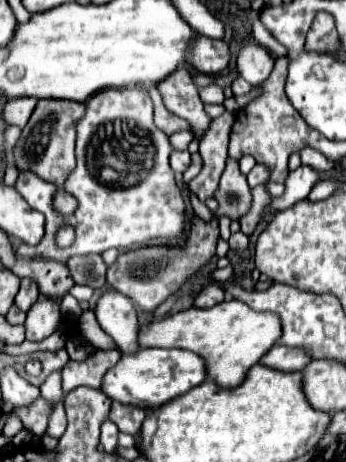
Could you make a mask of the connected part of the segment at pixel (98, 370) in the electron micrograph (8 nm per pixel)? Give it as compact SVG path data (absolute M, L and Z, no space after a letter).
M95 351L83 363L69 361L63 369L63 391L69 393L79 385L99 389L103 375L107 373L109 367L113 367L119 361L119 357L121 357L119 351Z

